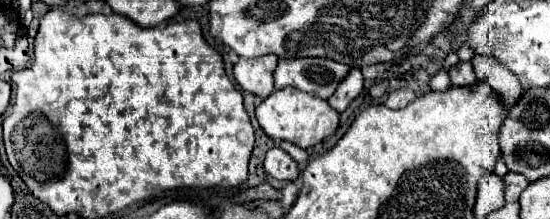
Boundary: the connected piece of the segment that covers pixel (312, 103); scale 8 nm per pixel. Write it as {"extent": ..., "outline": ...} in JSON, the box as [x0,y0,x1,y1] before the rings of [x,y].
{"extent":[256,88,340,150],"outline":[[[296,88],[274,90],[260,106],[256,106],[256,118],[262,130],[272,140],[288,140],[304,150],[332,136],[340,122],[340,114],[326,100],[306,94],[302,90],[296,90]]]}

